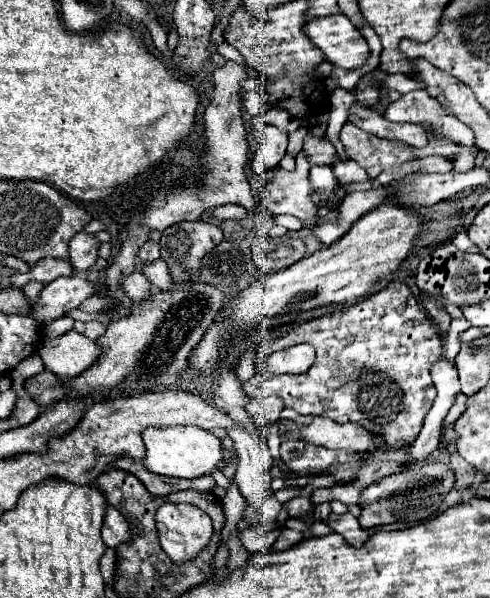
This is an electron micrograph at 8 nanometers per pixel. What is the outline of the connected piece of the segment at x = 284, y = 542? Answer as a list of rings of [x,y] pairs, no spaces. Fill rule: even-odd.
[[[284,527],[272,547],[277,551],[282,551],[296,545],[302,539],[303,534],[301,532]]]

